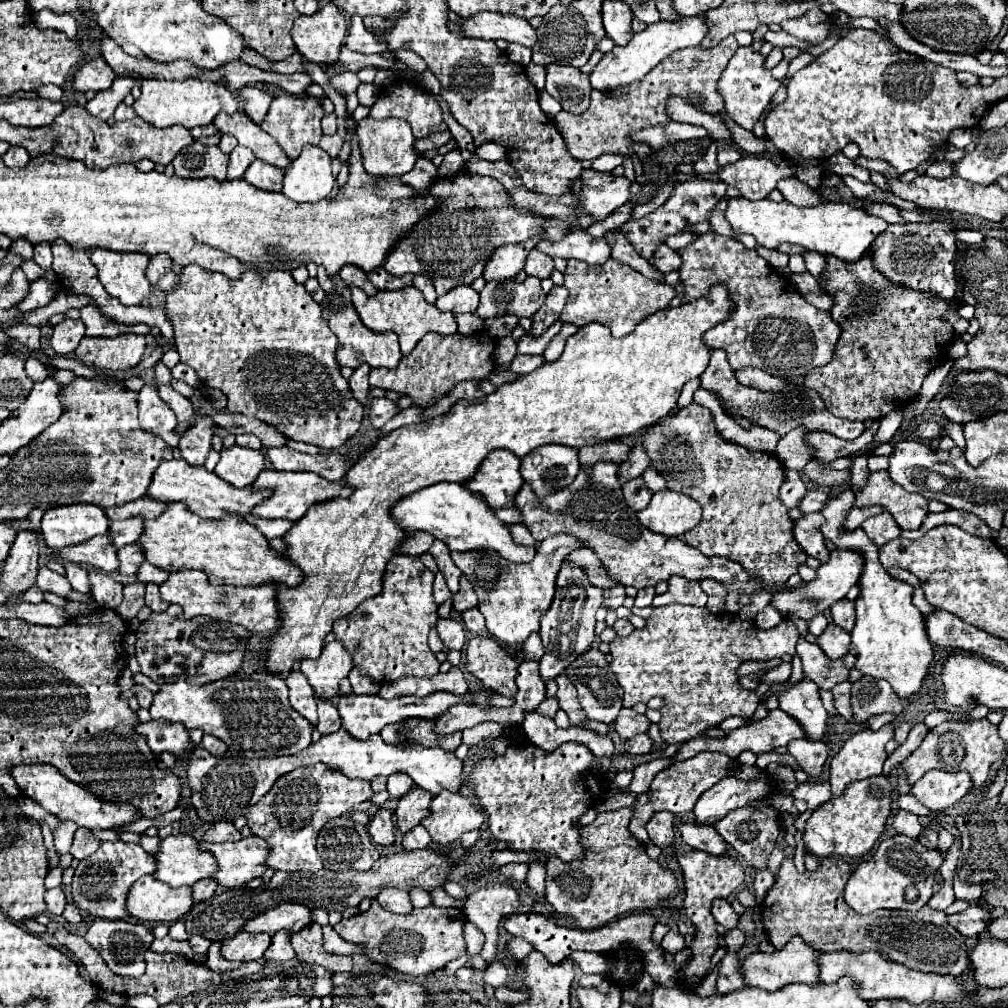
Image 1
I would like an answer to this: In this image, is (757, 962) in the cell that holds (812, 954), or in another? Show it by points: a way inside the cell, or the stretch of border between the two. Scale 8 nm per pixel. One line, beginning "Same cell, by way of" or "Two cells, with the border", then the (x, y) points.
Same cell, by way of (784, 960)

